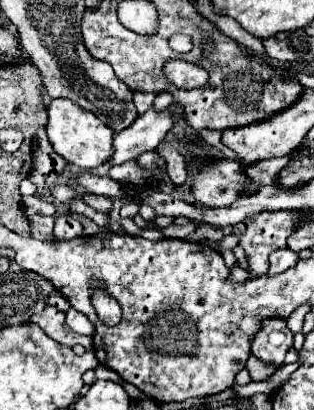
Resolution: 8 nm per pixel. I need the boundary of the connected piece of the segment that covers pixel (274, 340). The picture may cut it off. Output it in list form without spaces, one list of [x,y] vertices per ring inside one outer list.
[[[266,318],[262,330],[254,334],[250,350],[266,364],[280,366],[292,346],[292,330],[288,330],[284,318]]]

